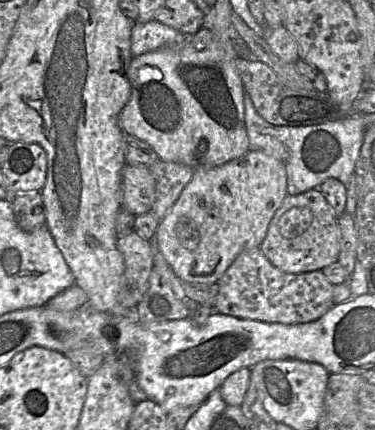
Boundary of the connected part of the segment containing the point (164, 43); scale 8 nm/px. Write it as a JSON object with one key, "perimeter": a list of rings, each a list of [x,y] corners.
{"perimeter":[[[156,20],[133,24],[131,32],[131,53],[133,57],[176,45],[186,35]]]}

